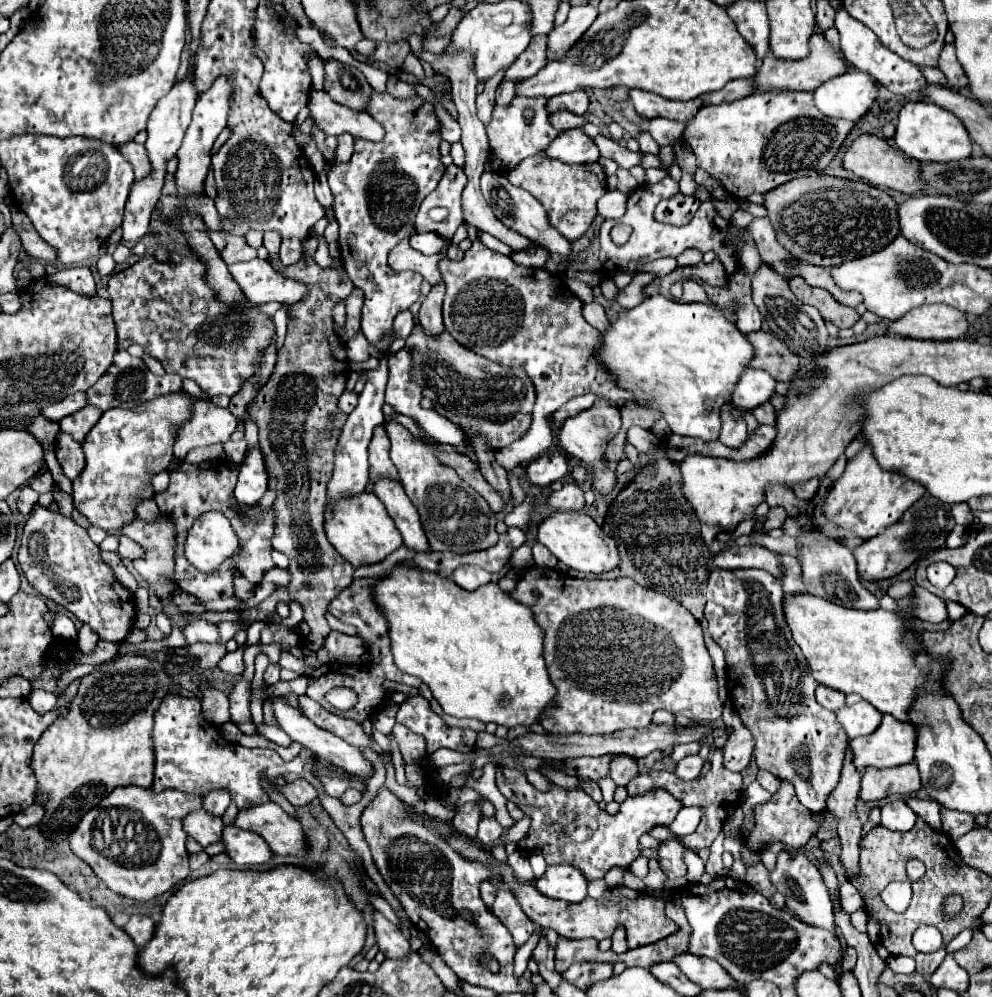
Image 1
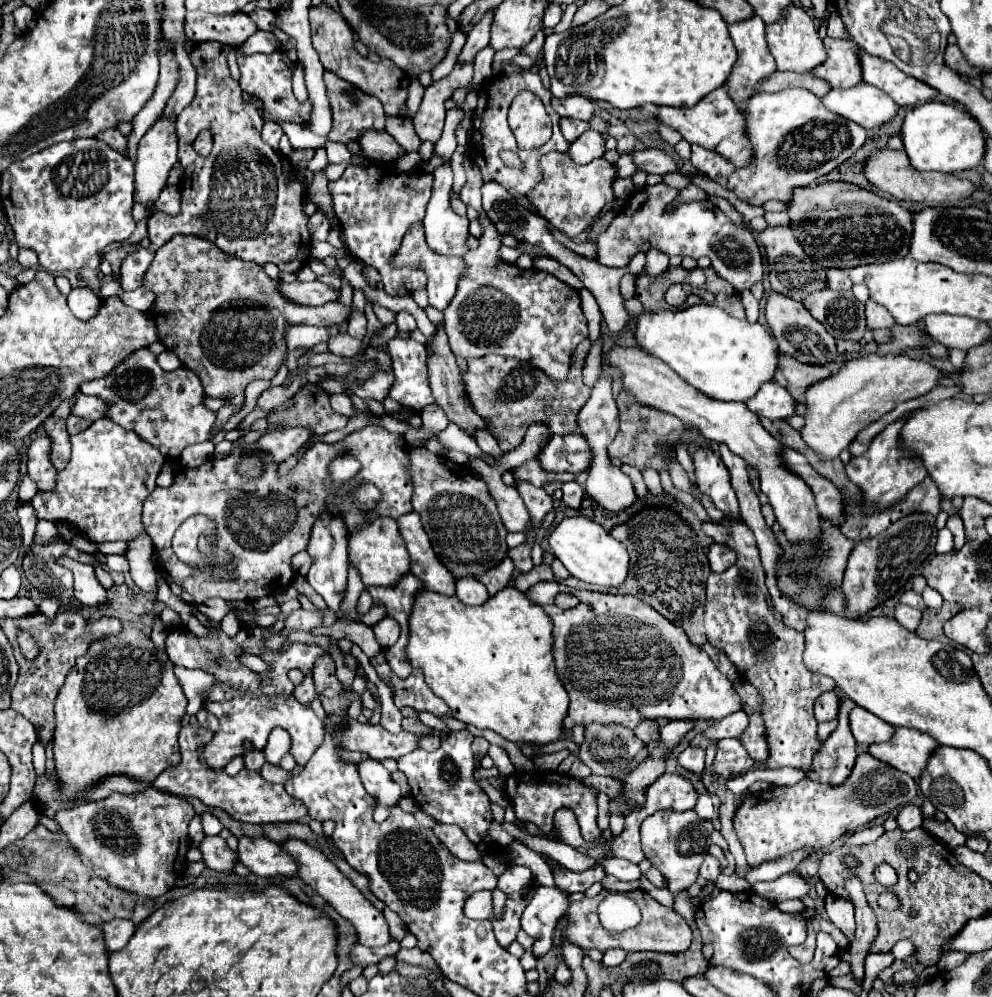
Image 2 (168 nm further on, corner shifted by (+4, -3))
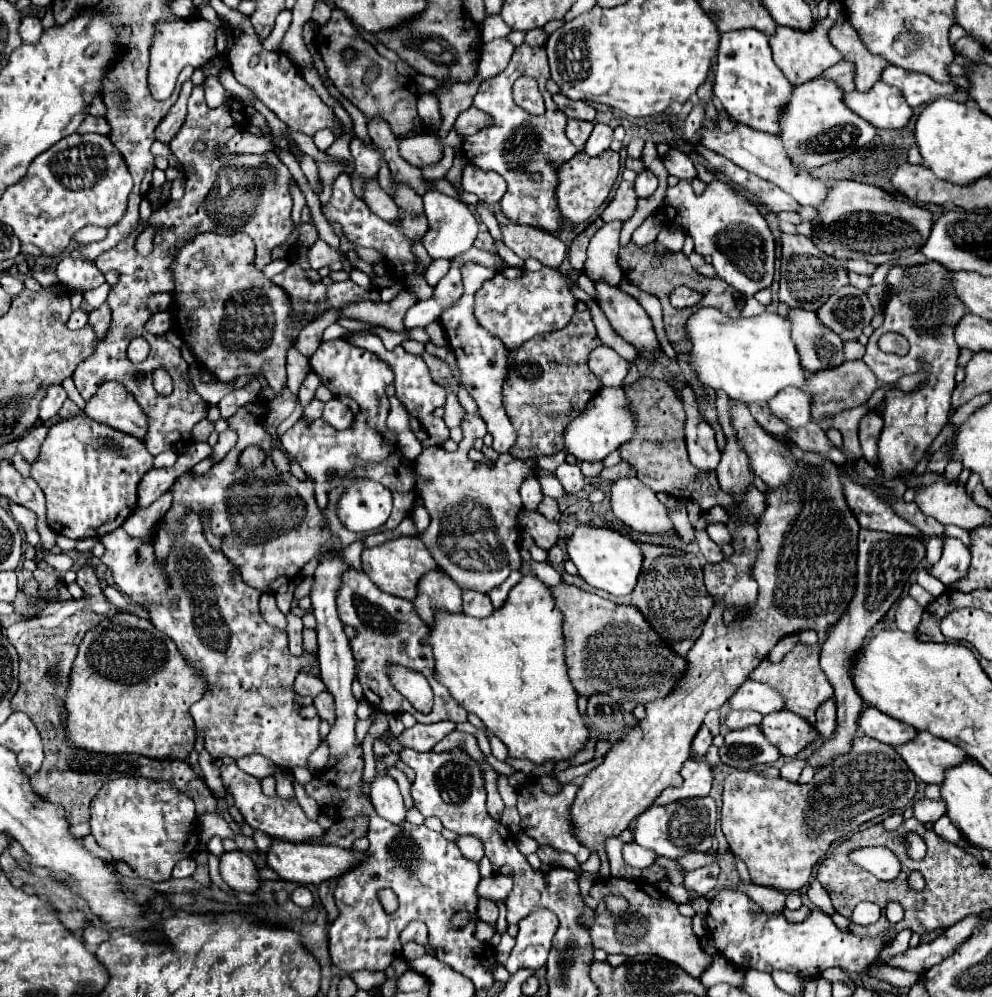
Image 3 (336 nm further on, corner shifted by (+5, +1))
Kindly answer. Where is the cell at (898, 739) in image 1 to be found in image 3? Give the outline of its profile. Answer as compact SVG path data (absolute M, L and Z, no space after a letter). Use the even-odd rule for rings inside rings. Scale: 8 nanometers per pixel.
M917 732L913 740L893 748L925 784L943 782L943 770L957 766L967 758L965 750L929 732Z

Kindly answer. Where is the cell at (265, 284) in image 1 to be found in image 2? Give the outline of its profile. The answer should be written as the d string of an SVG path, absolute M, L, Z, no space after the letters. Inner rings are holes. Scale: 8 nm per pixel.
M280 282L280 292L300 306L322 306L326 302L340 300L340 290L334 290L322 282Z

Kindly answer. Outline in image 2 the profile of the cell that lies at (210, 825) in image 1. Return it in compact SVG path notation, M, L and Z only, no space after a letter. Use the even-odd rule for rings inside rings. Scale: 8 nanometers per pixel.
M206 836L200 844L200 850L206 866L216 872L232 872L232 868L238 864L238 854L234 854L220 836Z

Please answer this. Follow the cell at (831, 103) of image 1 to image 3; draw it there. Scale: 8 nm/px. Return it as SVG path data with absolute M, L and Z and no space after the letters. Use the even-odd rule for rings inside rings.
M877 82L869 92L845 92L843 102L875 128L903 128L913 114L901 90L885 82Z

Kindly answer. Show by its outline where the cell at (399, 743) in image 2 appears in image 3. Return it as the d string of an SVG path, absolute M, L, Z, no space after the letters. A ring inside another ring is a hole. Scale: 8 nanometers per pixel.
M435 722L435 724L415 724L413 728L405 728L399 736L393 732L385 732L389 740L397 740L405 748L413 748L417 752L429 752L445 734L453 732L453 722Z

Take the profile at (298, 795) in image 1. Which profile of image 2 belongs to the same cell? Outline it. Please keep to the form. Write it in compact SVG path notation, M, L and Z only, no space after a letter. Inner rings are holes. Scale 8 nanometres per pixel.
M184 724L180 730L180 752L182 752L182 762L176 768L168 768L164 770L156 780L154 786L158 790L166 790L170 794L184 794L184 796L194 796L198 800L202 800L208 806L216 806L222 808L224 812L228 812L234 820L240 822L248 822L248 824L280 824L280 822L300 822L308 816L308 808L304 806L304 802L292 798L284 786L280 784L268 784L260 772L252 772L252 770L242 770L238 772L238 776L230 776L220 770L208 770L200 756L198 756L198 744L200 742L210 742L212 740L212 732L200 728L200 732L196 732L196 728L192 724Z

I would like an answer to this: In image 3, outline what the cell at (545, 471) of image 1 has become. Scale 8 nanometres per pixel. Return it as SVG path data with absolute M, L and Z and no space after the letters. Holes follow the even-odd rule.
M601 388L587 404L583 414L563 430L563 450L575 456L577 462L601 462L607 454L617 450L623 442L631 440L635 432L635 418L627 410L623 388Z

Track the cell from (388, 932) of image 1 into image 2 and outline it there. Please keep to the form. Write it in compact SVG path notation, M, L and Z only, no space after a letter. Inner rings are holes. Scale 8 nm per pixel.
M296 838L288 840L282 844L284 850L288 854L292 854L292 858L300 864L300 878L312 886L342 918L346 918L354 930L356 930L356 936L358 936L358 942L368 946L368 948L376 948L376 946L384 946L388 940L390 940L390 932L388 932L388 924L386 924L386 918L382 916L380 910L376 910L372 906L372 902L316 848L308 846L306 842L300 842Z

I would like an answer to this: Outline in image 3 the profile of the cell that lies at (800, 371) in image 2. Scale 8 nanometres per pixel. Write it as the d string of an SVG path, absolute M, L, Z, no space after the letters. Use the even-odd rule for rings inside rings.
M855 360L855 362L843 362L837 368L827 368L827 370L807 374L807 382L801 386L801 390L811 396L813 418L821 420L821 418L833 416L841 410L847 410L847 408L853 408L853 406L859 406L859 404L867 402L867 398L873 394L873 390L877 386L879 386L877 378L867 368L867 364L863 360Z

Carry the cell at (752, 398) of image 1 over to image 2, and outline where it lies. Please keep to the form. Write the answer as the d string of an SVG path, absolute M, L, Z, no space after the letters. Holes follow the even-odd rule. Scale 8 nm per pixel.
M766 382L754 398L746 400L746 406L754 414L770 420L786 420L796 414L794 398L776 382Z

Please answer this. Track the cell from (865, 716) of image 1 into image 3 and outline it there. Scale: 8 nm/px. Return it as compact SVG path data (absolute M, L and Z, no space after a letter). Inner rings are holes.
M869 706L865 708L861 714L859 714L859 730L869 736L869 738L875 738L883 744L889 744L889 746L895 746L895 744L903 744L903 742L909 742L911 738L915 738L915 728L913 726L907 726L905 722L899 722L883 712L879 712L877 708Z

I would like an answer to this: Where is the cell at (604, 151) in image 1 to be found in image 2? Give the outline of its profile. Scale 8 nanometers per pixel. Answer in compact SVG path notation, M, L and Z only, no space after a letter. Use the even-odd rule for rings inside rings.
M642 150L642 152L632 152L636 168L644 170L644 172L652 172L652 174L672 174L672 172L680 172L678 164L662 150Z

